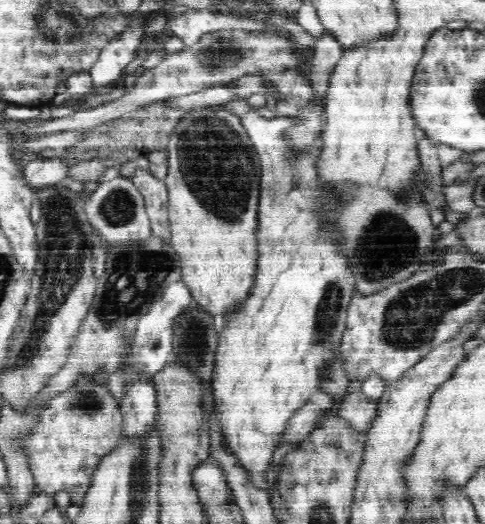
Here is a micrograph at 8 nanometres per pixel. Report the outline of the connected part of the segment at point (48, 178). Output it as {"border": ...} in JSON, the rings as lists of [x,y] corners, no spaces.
{"border":[[[58,155],[54,159],[36,159],[19,168],[25,185],[31,192],[38,193],[43,189],[60,184],[68,172],[68,166]]]}

